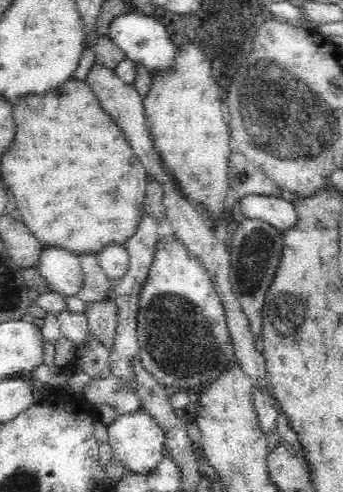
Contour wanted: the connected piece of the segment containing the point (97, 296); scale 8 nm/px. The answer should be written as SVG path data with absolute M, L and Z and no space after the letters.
M95 253L77 255L83 270L83 283L76 293L77 299L84 302L101 301L113 296L113 287L116 283L107 278Z

